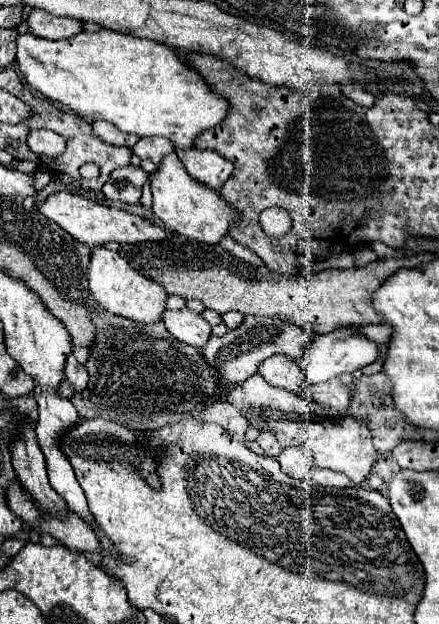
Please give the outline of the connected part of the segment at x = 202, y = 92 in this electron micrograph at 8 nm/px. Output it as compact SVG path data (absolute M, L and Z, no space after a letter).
M107 28L99 32L81 32L73 38L55 42L37 38L33 34L21 34L17 38L17 64L29 86L41 92L45 98L61 102L63 106L75 110L77 116L83 116L87 122L107 120L123 132L129 132L129 124L137 124L139 136L189 140L191 132L185 124L195 124L195 136L199 136L201 132L215 128L229 112L227 98L213 92L199 72L193 72L193 68L183 60L179 50Z

